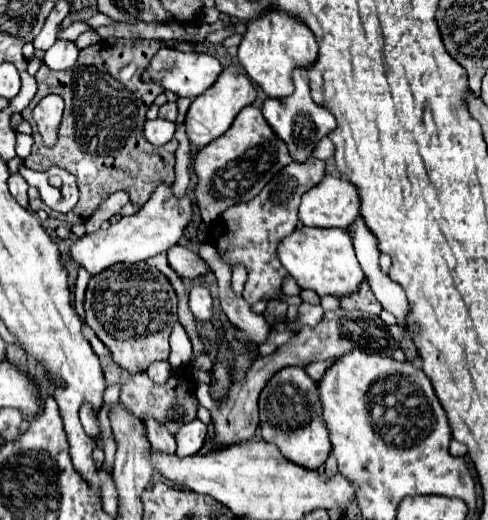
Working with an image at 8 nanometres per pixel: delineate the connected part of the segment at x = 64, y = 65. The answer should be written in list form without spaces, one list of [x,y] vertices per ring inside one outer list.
[[[57,40],[43,56],[43,64],[51,70],[67,70],[71,66],[75,66],[79,56],[79,50],[75,46],[75,42],[65,42],[65,40]]]

